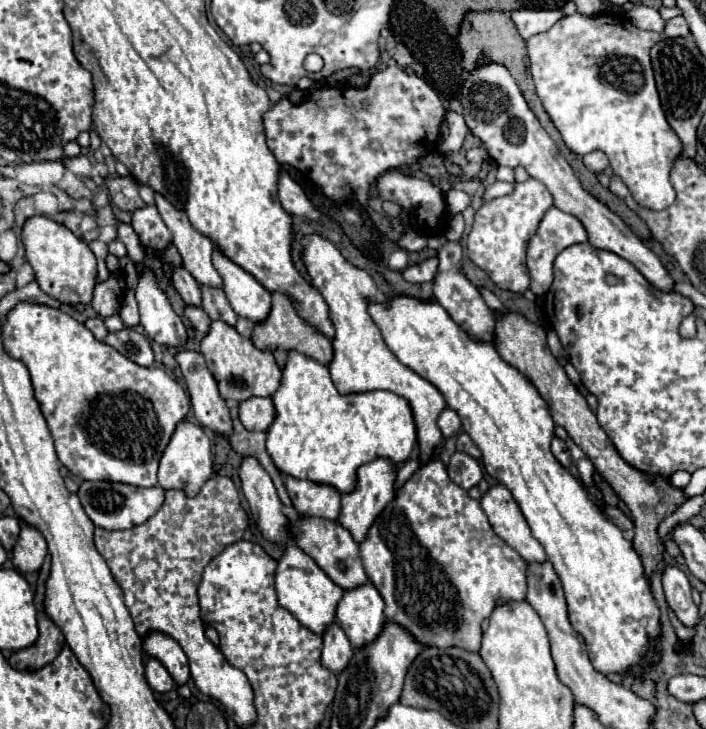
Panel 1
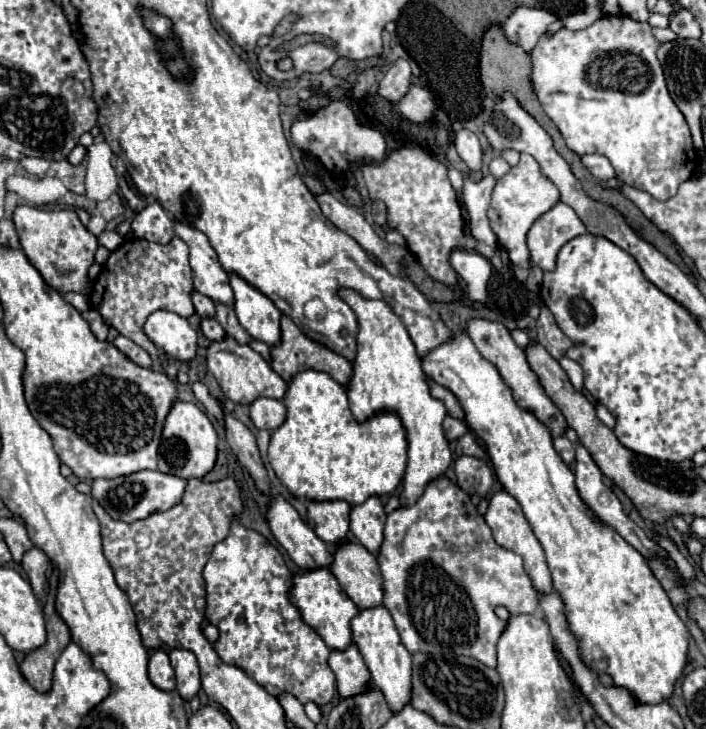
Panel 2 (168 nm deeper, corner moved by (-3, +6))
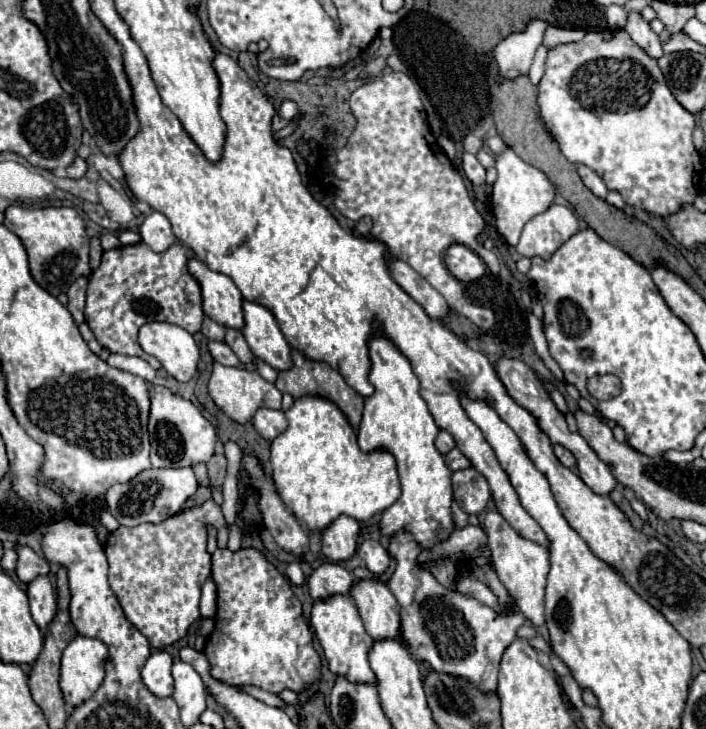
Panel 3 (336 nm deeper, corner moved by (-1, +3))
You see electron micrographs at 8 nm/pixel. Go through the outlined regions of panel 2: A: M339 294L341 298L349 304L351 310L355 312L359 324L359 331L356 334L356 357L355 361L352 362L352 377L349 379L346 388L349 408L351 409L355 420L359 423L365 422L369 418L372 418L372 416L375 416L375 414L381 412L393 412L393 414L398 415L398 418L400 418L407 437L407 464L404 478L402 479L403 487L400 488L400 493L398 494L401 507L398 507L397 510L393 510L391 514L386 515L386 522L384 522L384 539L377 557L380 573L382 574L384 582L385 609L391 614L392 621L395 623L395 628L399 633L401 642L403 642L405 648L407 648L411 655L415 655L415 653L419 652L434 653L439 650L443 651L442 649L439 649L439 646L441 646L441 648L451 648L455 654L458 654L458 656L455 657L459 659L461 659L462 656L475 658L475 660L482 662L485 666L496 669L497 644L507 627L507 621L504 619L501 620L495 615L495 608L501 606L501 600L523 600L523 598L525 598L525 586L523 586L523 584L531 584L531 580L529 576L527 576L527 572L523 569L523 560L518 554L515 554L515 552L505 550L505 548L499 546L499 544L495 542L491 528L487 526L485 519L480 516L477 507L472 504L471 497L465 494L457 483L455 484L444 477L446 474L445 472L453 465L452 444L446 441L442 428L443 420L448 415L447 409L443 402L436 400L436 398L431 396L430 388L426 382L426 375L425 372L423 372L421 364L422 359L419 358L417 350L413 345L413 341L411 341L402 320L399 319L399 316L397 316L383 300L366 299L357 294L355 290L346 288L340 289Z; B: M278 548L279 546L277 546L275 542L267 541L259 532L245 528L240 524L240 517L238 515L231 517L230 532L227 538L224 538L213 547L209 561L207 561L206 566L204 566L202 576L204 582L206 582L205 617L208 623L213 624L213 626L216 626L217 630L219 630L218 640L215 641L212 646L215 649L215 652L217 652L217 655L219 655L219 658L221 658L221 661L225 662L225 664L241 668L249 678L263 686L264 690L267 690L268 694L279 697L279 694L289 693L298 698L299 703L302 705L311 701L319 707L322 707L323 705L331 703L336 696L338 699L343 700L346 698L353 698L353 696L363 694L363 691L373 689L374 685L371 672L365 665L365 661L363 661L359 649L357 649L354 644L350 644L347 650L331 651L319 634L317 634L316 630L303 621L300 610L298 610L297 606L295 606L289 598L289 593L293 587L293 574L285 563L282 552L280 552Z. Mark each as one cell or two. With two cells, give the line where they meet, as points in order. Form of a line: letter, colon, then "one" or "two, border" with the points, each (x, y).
A: two, border (443, 477), (433, 479), (412, 505), (401, 507)
B: two, border (332, 651), (328, 655), (327, 665), (334, 675), (337, 695)

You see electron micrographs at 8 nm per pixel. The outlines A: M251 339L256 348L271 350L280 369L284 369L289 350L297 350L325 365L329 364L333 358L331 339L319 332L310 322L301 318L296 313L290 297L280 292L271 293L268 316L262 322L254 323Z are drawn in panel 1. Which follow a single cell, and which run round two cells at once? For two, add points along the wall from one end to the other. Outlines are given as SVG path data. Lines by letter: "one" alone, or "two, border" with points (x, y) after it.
A: one

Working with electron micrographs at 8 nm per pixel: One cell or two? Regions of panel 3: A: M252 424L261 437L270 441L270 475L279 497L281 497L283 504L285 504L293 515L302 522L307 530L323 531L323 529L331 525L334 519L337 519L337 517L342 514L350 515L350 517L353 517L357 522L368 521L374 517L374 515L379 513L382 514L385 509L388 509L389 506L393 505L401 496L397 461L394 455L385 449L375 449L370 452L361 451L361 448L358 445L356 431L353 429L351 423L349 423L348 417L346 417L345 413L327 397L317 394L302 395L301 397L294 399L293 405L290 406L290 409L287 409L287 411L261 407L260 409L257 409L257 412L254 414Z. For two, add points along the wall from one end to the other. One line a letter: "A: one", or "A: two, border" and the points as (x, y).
A: two, border (284, 411), (287, 426), (283, 432), (270, 441)

